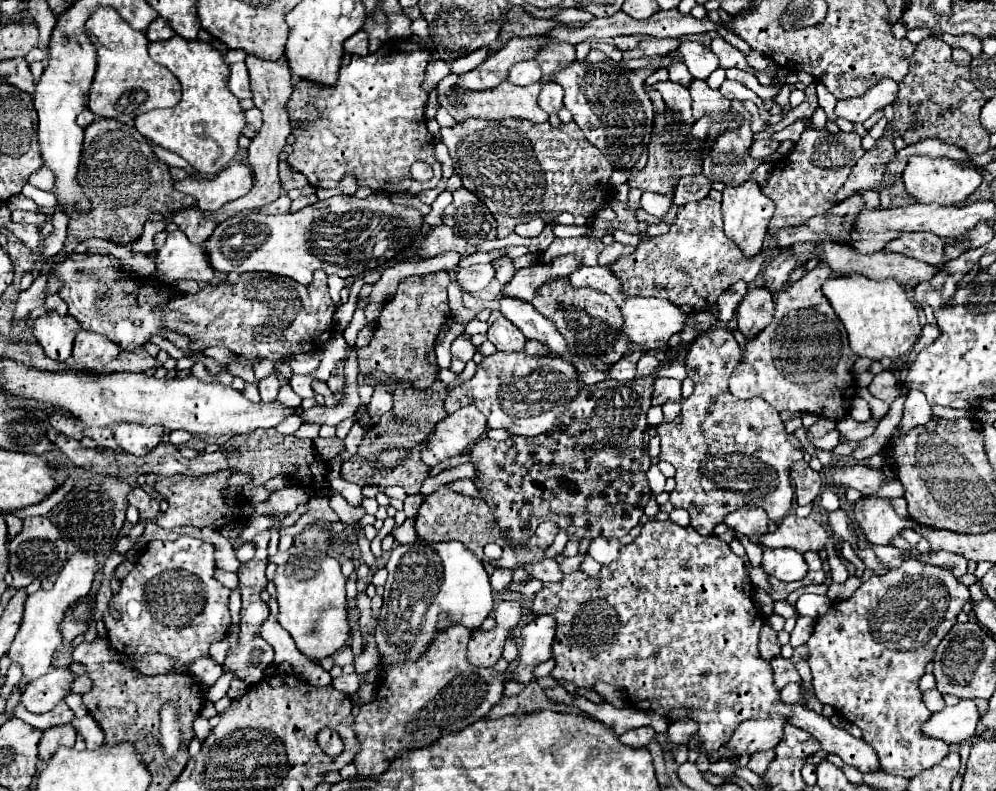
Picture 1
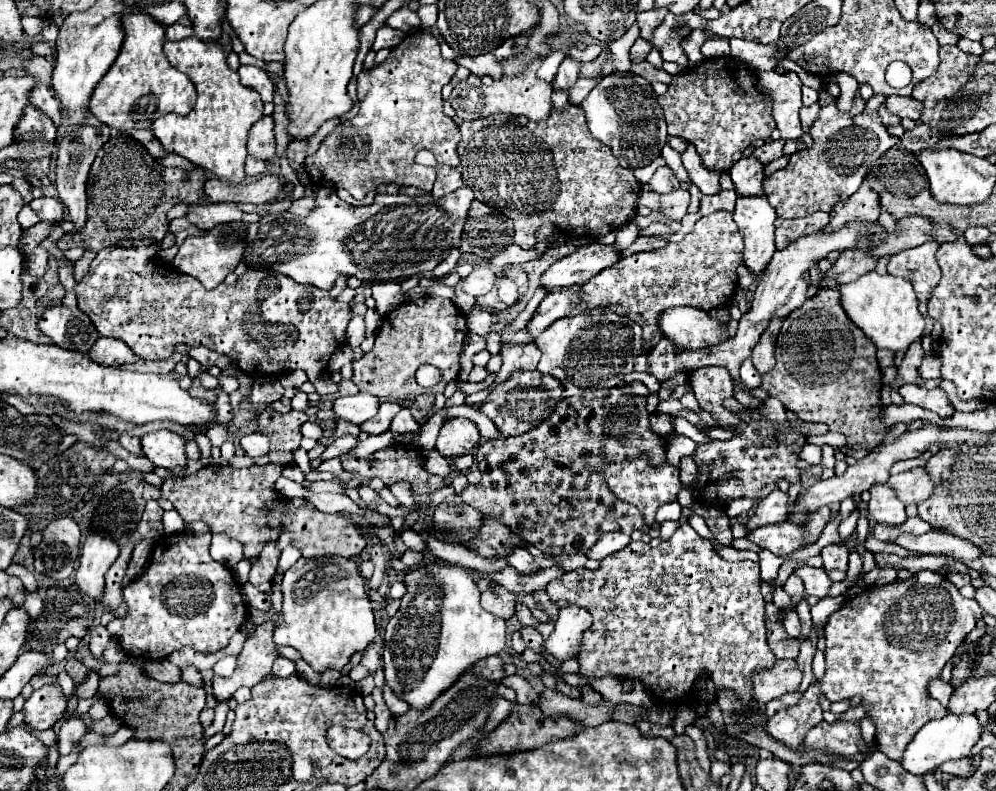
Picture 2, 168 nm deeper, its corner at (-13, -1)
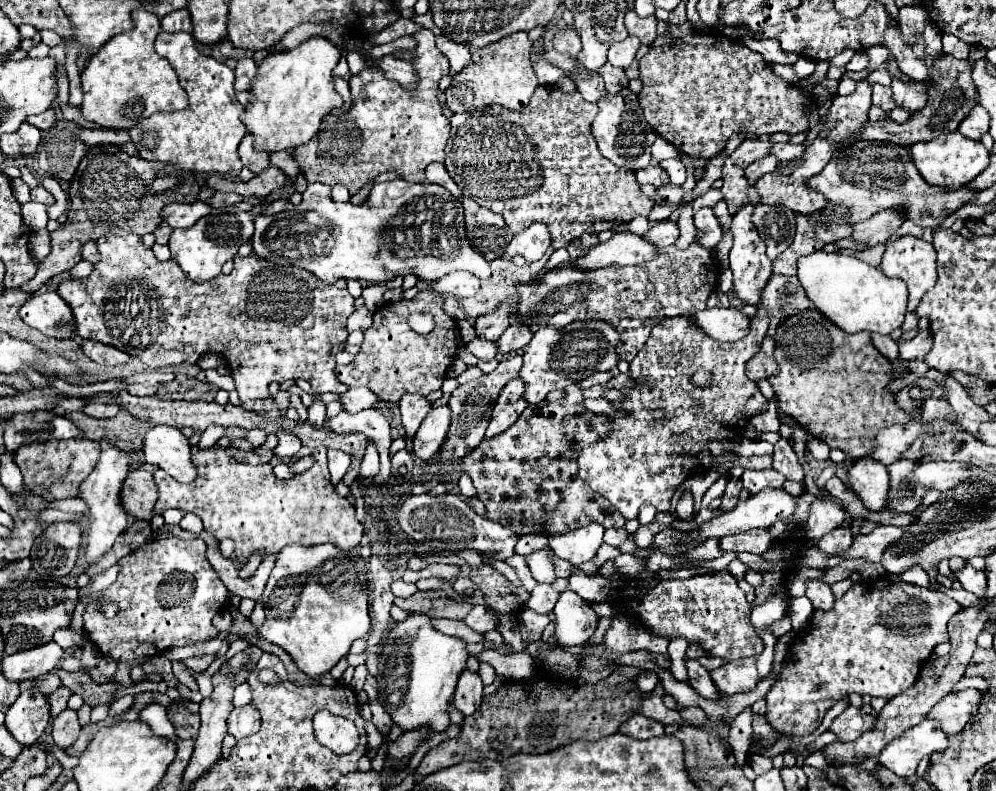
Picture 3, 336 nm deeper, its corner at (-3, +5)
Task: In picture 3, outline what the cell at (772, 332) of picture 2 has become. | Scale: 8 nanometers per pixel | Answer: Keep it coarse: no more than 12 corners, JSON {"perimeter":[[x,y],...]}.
{"perimeter":[[764,336],[760,352],[746,362],[746,376],[756,382],[776,372],[774,340]]}

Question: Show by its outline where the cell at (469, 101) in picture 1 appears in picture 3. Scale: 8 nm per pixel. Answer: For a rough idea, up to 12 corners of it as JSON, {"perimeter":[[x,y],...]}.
{"perimeter":[[526,32],[486,48],[444,92],[452,112],[522,110],[538,88]]}

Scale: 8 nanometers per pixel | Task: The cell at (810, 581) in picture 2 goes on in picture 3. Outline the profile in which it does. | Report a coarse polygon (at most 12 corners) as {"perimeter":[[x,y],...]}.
{"perimeter":[[854,584],[814,610],[766,694],[768,724],[812,734],[850,692],[906,692],[962,604]]}

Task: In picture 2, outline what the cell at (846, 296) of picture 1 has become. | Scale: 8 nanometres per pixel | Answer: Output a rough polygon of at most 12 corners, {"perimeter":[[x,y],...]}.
{"perimeter":[[868,272],[838,292],[876,348],[904,352],[924,332],[904,278]]}

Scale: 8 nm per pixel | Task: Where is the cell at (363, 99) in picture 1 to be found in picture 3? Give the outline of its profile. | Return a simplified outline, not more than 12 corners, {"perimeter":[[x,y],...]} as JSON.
{"perimeter":[[420,28],[418,88],[378,66],[348,80],[292,154],[310,184],[354,196],[382,172],[426,182],[450,120],[436,98],[448,60]]}

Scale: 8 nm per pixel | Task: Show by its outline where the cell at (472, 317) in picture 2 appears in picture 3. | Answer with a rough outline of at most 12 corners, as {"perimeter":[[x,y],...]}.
{"perimeter":[[474,338],[468,350],[482,360],[496,356],[496,346],[486,338]]}

